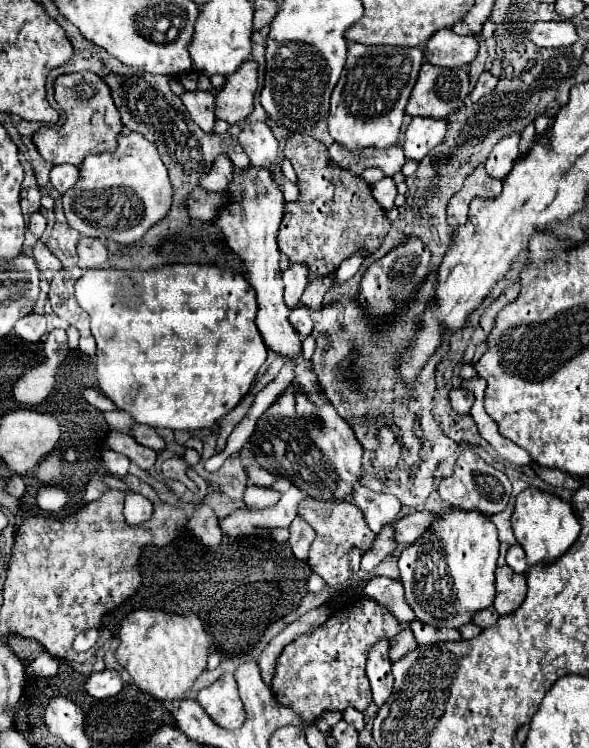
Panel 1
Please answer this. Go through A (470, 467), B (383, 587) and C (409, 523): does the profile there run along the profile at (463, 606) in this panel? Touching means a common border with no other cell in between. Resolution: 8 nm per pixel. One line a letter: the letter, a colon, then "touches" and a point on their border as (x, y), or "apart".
A: touches (471, 509)
B: touches (405, 599)
C: touches (423, 532)

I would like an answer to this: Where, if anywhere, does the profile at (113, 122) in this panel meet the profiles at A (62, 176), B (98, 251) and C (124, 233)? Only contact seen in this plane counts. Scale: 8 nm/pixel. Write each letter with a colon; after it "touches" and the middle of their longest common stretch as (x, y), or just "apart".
A: touches (67, 163)
B: apart
C: touches (103, 152)

